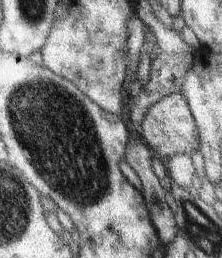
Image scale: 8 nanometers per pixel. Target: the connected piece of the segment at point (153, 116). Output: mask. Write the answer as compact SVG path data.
M179 92L167 94L151 104L142 115L139 130L149 150L152 150L162 161L177 152L191 155L198 150L198 130L194 126L186 100Z

